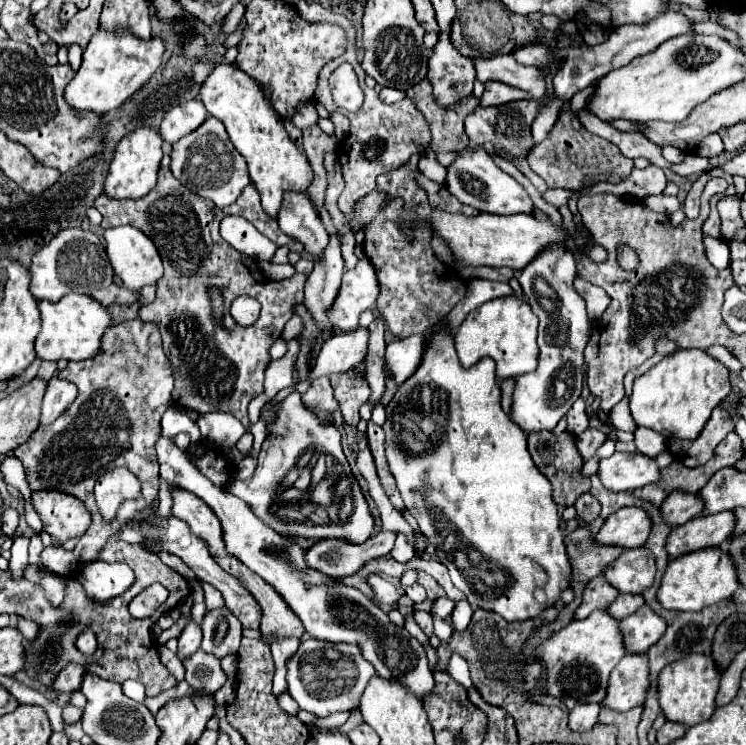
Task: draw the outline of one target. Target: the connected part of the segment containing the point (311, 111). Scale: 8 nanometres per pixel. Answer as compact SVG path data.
M304 103L302 107L298 107L298 111L294 113L294 119L292 119L292 123L298 129L306 129L306 127L314 125L316 121L318 121L318 113L316 113L316 107L310 107L310 103Z

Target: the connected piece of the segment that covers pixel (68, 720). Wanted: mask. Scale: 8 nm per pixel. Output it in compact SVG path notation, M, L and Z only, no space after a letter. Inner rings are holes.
M68 703L62 707L62 719L64 719L66 725L72 725L72 723L80 721L80 717L82 717L82 709L76 709L76 707L68 705Z

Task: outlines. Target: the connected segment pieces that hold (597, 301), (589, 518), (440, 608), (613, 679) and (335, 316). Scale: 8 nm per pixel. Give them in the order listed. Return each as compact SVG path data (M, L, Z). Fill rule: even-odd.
M576 277L574 279L574 289L586 301L590 321L600 319L600 315L606 311L608 303L610 303L610 297L606 295L606 291L602 287L598 287L598 285L592 285L590 281L586 281L582 277Z
M584 493L576 503L574 503L576 511L578 511L578 519L582 519L584 523L592 523L598 515L600 515L600 503L590 495Z
M447 597L438 598L432 605L431 614L439 619L445 619L451 615L455 606L455 602Z
M626 653L624 659L614 667L608 679L606 697L602 707L612 711L630 711L642 705L648 689L648 661L646 655L630 655Z
M358 261L352 271L344 273L338 299L328 311L330 323L342 331L354 331L360 315L374 307L378 299L378 277L368 261Z

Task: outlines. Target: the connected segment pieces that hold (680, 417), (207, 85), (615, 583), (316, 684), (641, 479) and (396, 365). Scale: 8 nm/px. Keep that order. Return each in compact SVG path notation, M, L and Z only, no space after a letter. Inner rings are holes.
M680 349L634 381L630 411L640 427L694 441L710 419L712 409L730 393L730 387L730 371L720 361L702 349Z
M216 63L214 69L208 73L208 79L204 79L202 83L200 101L206 105L212 117L224 123L232 145L248 163L248 173L260 193L264 211L276 219L278 211L282 209L284 193L306 191L314 179L306 155L290 141L280 117L264 99L258 81L250 79L250 75L246 75L242 69L226 63Z
M638 547L624 551L602 575L620 593L642 593L654 583L654 573L652 553L646 547Z
M308 639L300 643L298 653L288 661L286 679L288 679L288 691L292 699L300 705L300 709L306 709L316 717L328 717L336 711L356 709L374 673L376 673L374 667L362 657L358 645Z
M614 453L600 461L598 477L610 491L634 491L642 485L656 483L660 471L656 471L654 459L642 453Z
M426 333L410 335L406 339L394 339L386 345L386 365L390 367L394 381L402 385L420 365L422 351L426 347Z

